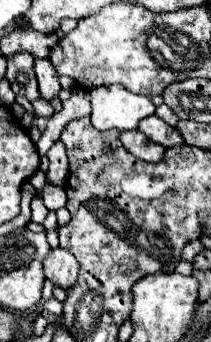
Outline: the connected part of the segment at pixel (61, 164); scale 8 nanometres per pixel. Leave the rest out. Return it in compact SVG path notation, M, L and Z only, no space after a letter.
M60 140L50 148L48 160L50 160L50 166L46 172L46 184L64 186L68 176L68 158L66 158L66 148Z

